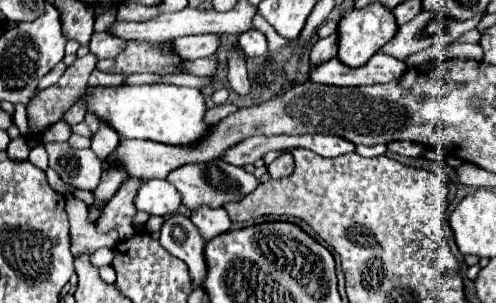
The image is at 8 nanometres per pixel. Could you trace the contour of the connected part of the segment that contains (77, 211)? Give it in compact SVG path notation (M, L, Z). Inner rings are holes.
M73 194L66 196L65 211L70 222L73 257L79 257L81 253L87 253L87 251L93 253L101 247L115 247L115 243L119 243L119 233L116 230L99 233L95 229L95 223L88 219L86 204Z

